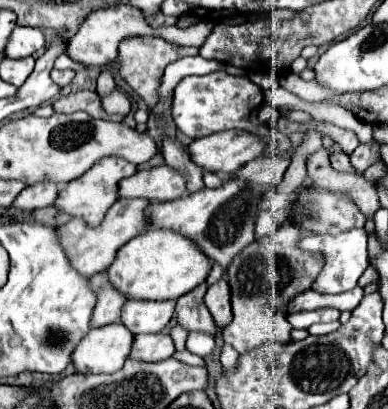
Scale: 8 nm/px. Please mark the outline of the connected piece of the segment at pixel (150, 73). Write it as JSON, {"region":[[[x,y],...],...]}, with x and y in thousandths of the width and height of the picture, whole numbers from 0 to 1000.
{"region":[[[332,90],[327,100],[307,105],[307,139],[286,164],[302,164],[307,183],[327,198],[327,208],[379,252],[384,267],[394,267],[394,237],[405,237],[410,227],[425,164],[466,144],[472,134],[508,134],[508,130],[513,130],[508,115],[456,115],[446,105],[430,105],[415,90]]]}

